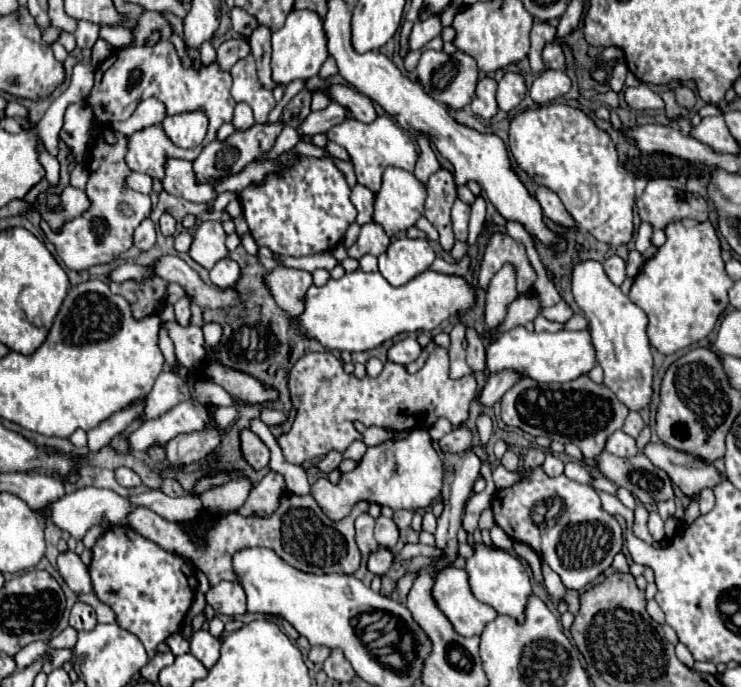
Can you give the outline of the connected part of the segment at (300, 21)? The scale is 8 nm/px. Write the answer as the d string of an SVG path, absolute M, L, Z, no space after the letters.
M293 10L283 28L273 32L271 44L273 44L273 56L271 56L271 70L273 80L277 84L287 86L295 78L311 78L317 76L321 64L327 60L327 48L325 48L325 32L321 18L311 10Z

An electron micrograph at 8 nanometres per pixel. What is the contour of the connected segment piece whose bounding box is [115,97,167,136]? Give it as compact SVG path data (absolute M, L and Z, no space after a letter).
M155 97L148 98L140 102L135 110L135 114L121 124L115 124L115 130L123 132L123 134L135 134L137 130L149 128L149 126L157 126L165 120L166 109L162 102Z

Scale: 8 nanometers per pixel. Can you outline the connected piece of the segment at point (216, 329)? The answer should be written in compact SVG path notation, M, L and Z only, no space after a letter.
M205 324L203 334L205 334L205 344L209 350L213 350L213 346L217 346L221 342L221 326L219 324Z

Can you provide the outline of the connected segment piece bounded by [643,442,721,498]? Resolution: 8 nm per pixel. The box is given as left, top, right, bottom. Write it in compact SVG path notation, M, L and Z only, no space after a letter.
M649 442L643 448L643 454L661 470L669 474L669 478L689 496L697 496L703 488L713 488L719 480L721 474L715 470L715 466L707 464L701 458L689 456L685 452L673 450L665 444L655 444Z

